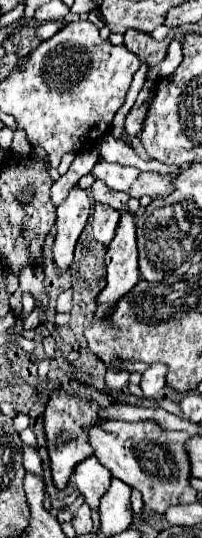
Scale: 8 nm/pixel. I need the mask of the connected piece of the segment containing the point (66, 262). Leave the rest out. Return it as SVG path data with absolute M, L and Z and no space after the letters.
M78 184L70 188L66 200L58 206L58 220L56 220L56 240L54 240L54 262L60 270L66 270L72 264L72 254L78 236L82 234L90 216L90 200L86 190Z

